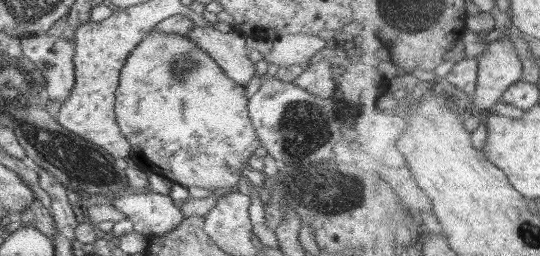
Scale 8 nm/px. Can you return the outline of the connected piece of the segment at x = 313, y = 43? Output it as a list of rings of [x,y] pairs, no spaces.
[[[306,32],[282,35],[272,39],[272,42],[272,50],[265,55],[265,60],[280,67],[303,63],[326,46],[326,40]]]

